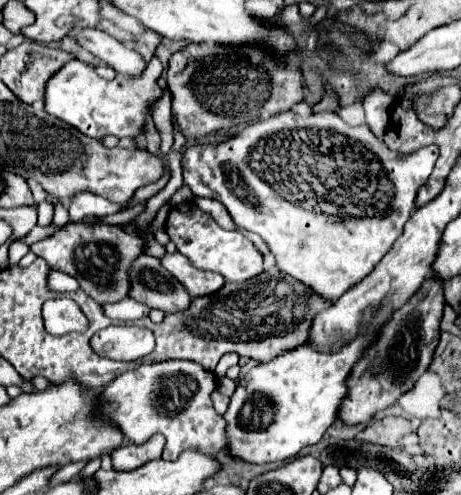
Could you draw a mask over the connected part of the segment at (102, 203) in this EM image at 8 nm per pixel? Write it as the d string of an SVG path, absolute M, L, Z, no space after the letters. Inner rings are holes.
M75 194L71 196L69 200L69 216L73 222L79 222L83 220L85 216L107 216L107 214L115 214L119 212L121 206L109 202L109 200L103 200L103 198L97 198L95 194Z

